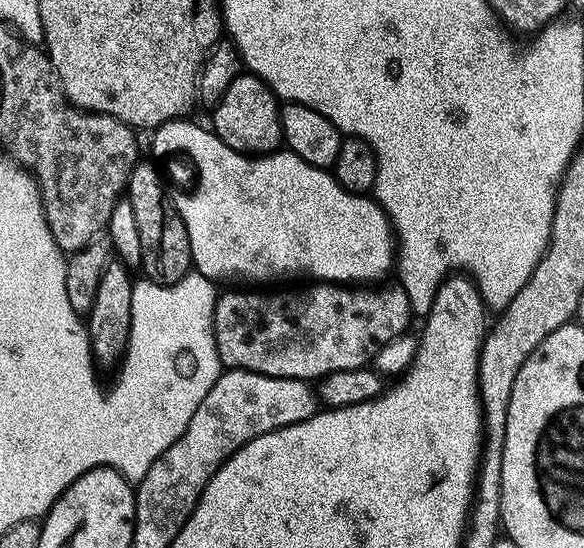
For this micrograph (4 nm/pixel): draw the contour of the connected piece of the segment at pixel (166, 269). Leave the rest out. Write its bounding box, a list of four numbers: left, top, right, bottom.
[127,161,193,283]

